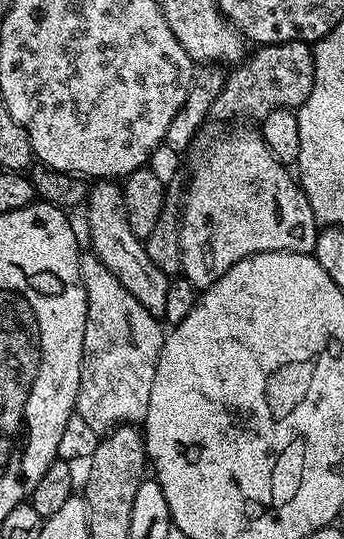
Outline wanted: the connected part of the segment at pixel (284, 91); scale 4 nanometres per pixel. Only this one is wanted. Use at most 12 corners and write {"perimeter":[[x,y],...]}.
{"perimeter":[[308,42],[260,45],[227,73],[212,122],[261,123],[309,99]]}

